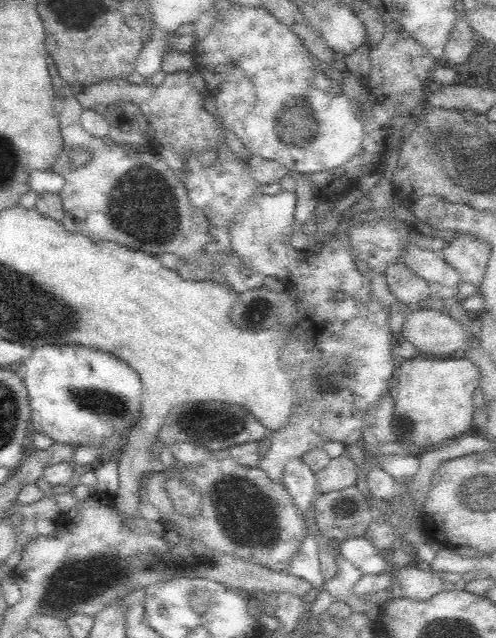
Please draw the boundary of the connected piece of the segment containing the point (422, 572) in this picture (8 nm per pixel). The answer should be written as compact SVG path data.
M413 561L413 565L395 569L393 577L397 579L397 583L403 591L403 597L413 599L413 601L427 601L433 595L437 595L439 591L447 589L443 575L441 577L433 575L433 571L425 565L415 567L415 561Z

